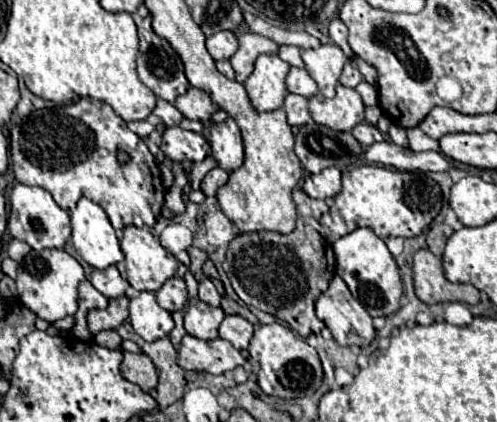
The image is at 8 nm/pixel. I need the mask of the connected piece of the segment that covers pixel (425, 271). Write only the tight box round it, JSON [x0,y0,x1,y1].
[414,250,480,304]

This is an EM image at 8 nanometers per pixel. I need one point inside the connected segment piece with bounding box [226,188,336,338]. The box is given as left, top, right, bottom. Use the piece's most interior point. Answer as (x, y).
(283, 275)

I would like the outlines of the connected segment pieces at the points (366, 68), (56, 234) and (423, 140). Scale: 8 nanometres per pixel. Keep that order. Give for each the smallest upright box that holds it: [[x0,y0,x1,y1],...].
[[354,56,378,88],[8,184,70,250],[408,126,440,152]]

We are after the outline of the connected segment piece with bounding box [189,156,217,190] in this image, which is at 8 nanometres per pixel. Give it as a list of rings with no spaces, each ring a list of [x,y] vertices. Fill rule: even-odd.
[[[210,156],[199,163],[194,163],[190,169],[189,183],[193,190],[199,190],[202,178],[210,171],[210,169],[217,166],[217,162]]]

